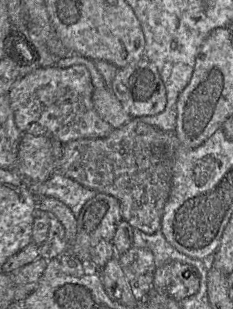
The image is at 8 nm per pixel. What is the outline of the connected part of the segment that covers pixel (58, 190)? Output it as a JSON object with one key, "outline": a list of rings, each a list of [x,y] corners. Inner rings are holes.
{"outline":[[[56,171],[46,181],[29,183],[29,186],[36,198],[53,197],[64,203],[75,217],[79,215],[84,204],[98,193]]]}

